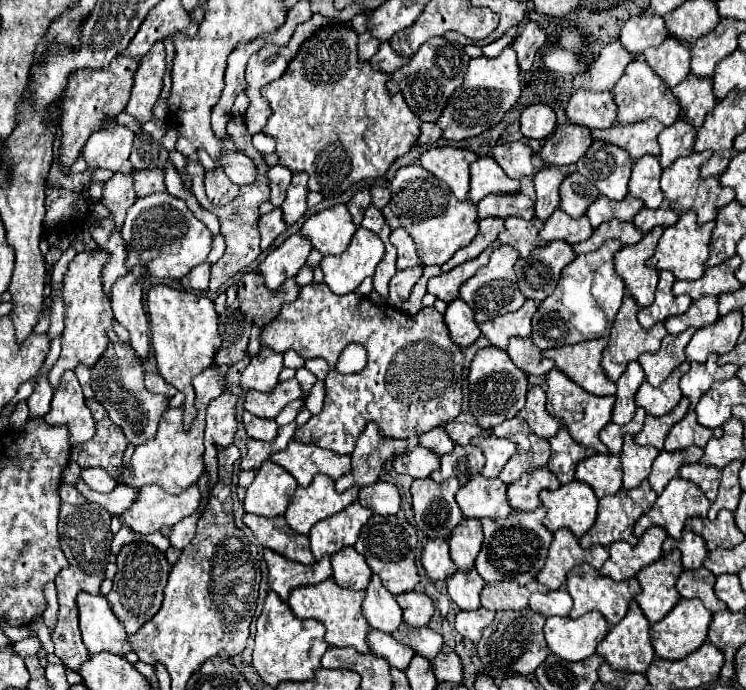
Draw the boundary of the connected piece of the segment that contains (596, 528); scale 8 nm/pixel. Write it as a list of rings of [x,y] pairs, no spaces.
[[[643,482],[641,486],[633,488],[633,490],[621,490],[609,498],[601,498],[599,500],[599,516],[595,520],[595,524],[591,526],[591,530],[579,540],[581,548],[583,550],[589,550],[593,546],[609,546],[611,542],[617,542],[617,540],[625,540],[629,544],[637,544],[637,538],[633,536],[633,526],[637,522],[639,516],[647,514],[651,510],[651,506],[655,504],[657,500],[657,494],[651,490],[651,486],[647,482]]]

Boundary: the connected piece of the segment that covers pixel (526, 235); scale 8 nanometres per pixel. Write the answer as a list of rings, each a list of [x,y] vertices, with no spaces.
[[[507,218],[505,230],[499,234],[499,242],[515,248],[521,258],[527,258],[533,248],[539,244],[545,244],[545,240],[539,236],[543,222],[539,218],[523,220],[523,218]]]

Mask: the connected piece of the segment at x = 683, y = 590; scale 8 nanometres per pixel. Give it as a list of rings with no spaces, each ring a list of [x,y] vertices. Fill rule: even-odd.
[[[705,568],[697,570],[685,570],[677,580],[677,592],[681,598],[699,598],[713,614],[719,610],[725,610],[725,604],[713,594],[713,582],[715,576],[709,574]]]

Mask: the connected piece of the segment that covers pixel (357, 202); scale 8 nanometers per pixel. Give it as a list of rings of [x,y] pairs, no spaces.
[[[369,186],[357,190],[357,194],[347,202],[347,208],[349,208],[349,212],[351,212],[351,216],[353,216],[353,222],[355,222],[357,226],[359,226],[359,222],[361,222],[361,218],[363,218],[363,212],[365,212],[365,208],[367,208],[369,204],[371,204]]]

